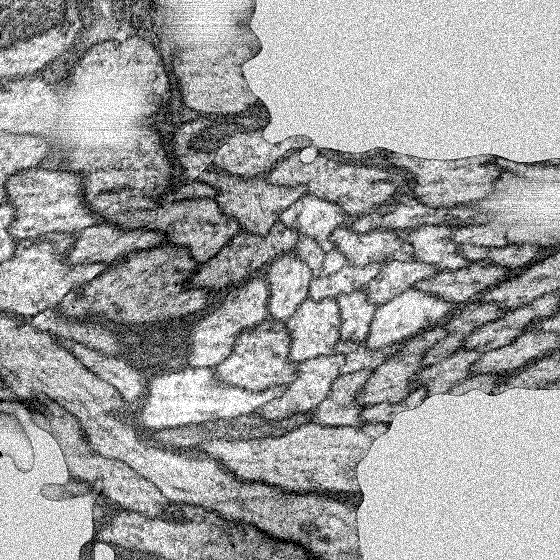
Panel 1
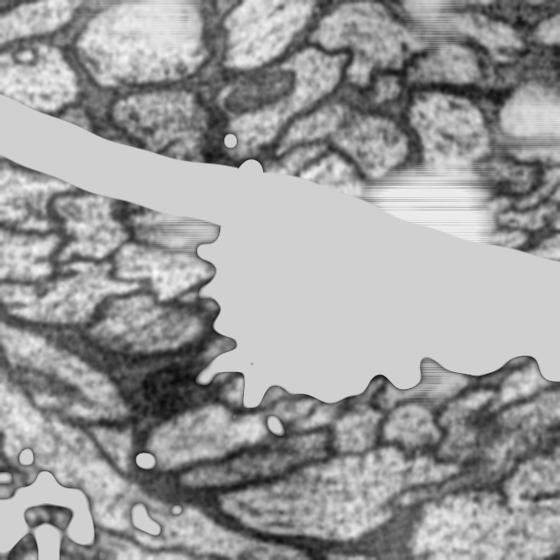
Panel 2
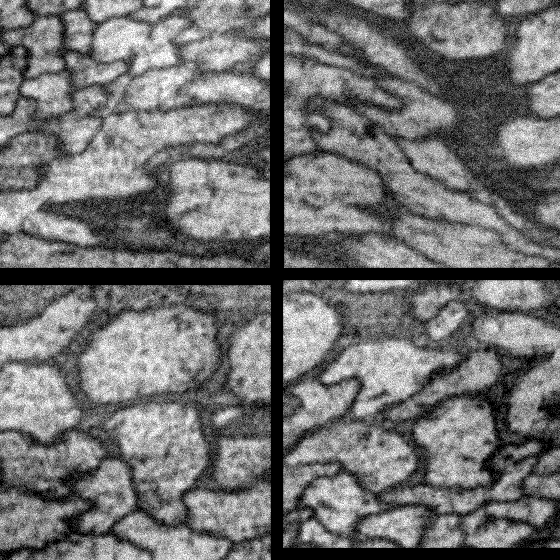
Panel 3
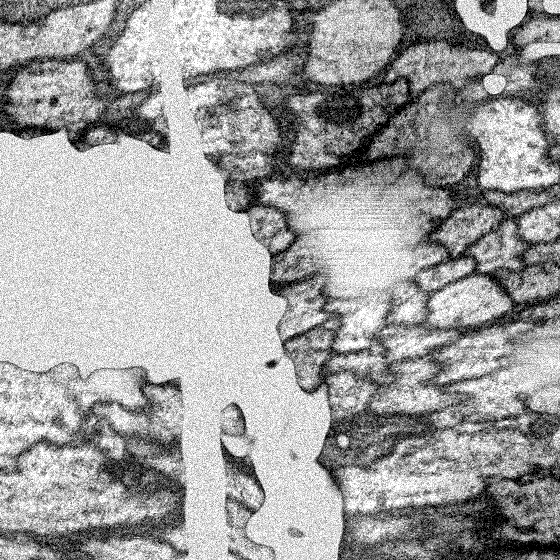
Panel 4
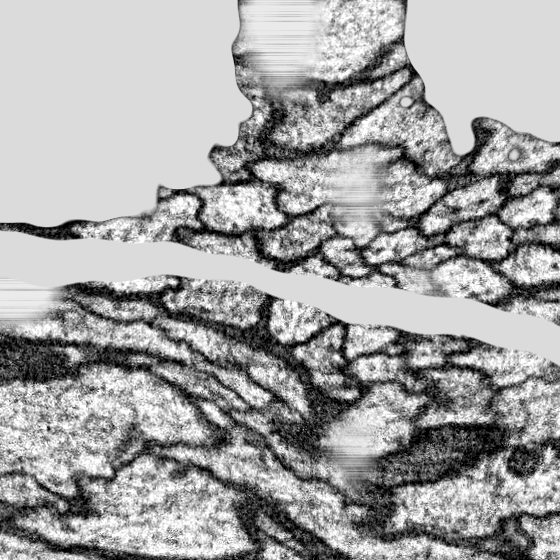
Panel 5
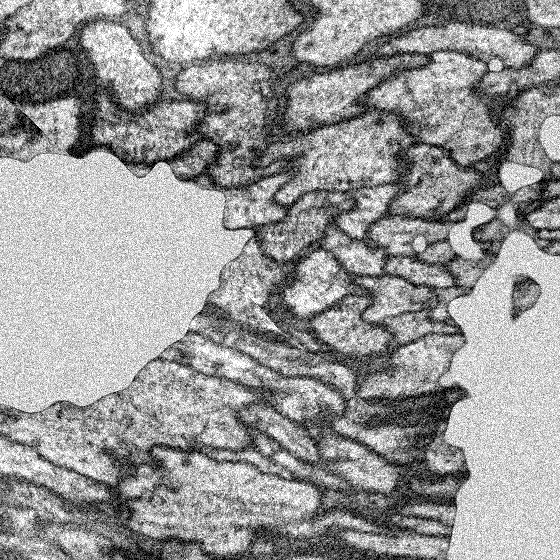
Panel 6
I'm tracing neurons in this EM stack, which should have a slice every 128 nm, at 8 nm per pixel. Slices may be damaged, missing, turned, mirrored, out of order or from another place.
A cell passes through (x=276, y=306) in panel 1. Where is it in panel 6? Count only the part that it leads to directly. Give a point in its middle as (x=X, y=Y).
(x=361, y=259)

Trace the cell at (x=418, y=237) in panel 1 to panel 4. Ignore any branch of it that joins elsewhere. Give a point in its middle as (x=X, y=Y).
(x=505, y=249)

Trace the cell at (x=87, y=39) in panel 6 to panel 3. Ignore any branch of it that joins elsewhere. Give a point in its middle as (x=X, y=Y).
(x=34, y=399)

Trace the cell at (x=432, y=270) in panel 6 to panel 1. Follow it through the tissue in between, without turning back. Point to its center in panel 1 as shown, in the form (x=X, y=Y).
(x=358, y=311)

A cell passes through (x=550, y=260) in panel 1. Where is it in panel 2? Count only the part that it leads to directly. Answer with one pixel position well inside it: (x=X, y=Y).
(x=559, y=247)

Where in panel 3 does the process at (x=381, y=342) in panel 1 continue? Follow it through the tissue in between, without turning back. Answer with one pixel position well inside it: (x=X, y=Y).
(x=119, y=39)

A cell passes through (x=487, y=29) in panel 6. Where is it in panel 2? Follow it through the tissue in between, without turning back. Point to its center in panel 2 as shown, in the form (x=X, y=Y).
(x=375, y=36)

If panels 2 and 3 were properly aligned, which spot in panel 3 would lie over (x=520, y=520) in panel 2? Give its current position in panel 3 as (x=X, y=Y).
(x=243, y=192)

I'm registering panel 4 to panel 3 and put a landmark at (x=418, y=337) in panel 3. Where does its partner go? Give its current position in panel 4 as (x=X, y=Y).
(x=445, y=43)

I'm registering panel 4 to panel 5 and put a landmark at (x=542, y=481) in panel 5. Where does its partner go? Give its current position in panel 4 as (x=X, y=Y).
(x=559, y=445)

